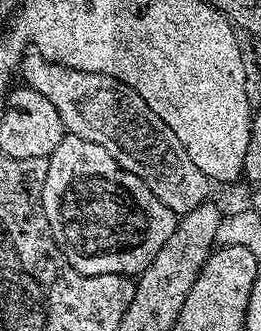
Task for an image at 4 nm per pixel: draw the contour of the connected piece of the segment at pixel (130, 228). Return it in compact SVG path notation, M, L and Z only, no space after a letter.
M64 135L47 158L43 206L57 247L85 275L138 275L173 235L177 215L97 143Z

